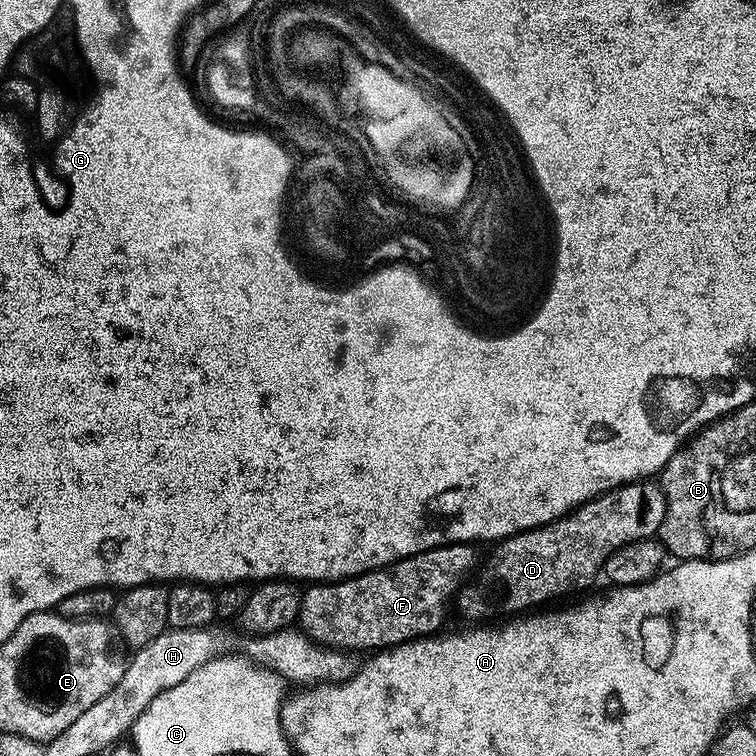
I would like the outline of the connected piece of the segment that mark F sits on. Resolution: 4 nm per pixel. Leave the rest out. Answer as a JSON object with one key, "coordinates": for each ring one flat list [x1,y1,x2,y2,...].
{"coordinates":[[475,543,470,544,443,544,437,548,431,548,425,552,419,552,413,556,407,556,401,560,395,560,393,564,387,564,384,568,378,568,374,572,363,572,360,576,351,576,349,580,334,580,331,582,316,582,303,589,302,610,298,621,299,631,305,632,312,640,324,645,326,648,339,648,341,650,353,650,352,648,372,648,371,650,387,650,397,644,407,644,409,640,419,640,431,637,439,633,440,627,444,624,444,615,448,608,444,604,451,605,461,591,464,579,476,568]]}

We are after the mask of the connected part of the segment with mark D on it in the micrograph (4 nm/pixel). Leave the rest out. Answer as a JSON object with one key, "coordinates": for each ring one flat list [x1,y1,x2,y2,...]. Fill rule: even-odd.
{"coordinates":[[655,479,633,480,592,500,579,504,573,512,559,516,554,522,540,528,531,528,508,536,495,545,496,557,492,568,496,571,496,608,500,612,524,612,536,608,547,600,566,596,570,592,580,592,588,588,601,575,604,563,619,547,639,540,651,540,659,533,662,518,666,514,664,489]]}

